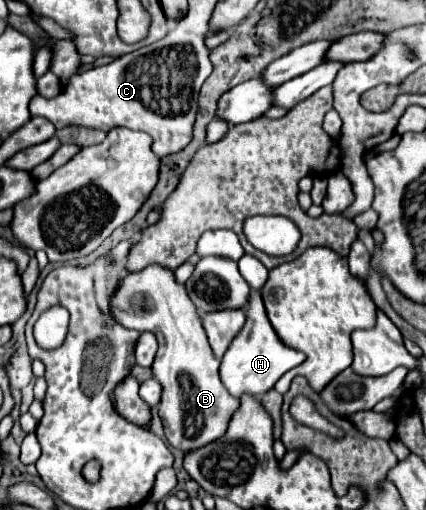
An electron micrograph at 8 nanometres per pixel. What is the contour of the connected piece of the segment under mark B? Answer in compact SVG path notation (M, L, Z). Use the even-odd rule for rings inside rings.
M148 266L140 272L128 274L110 296L110 314L124 328L150 330L160 340L152 374L162 384L158 412L168 442L174 448L188 452L220 438L240 406L240 400L226 392L226 386L218 376L220 362L214 358L206 340L198 310L188 298L186 288L174 280L174 272L162 266Z

